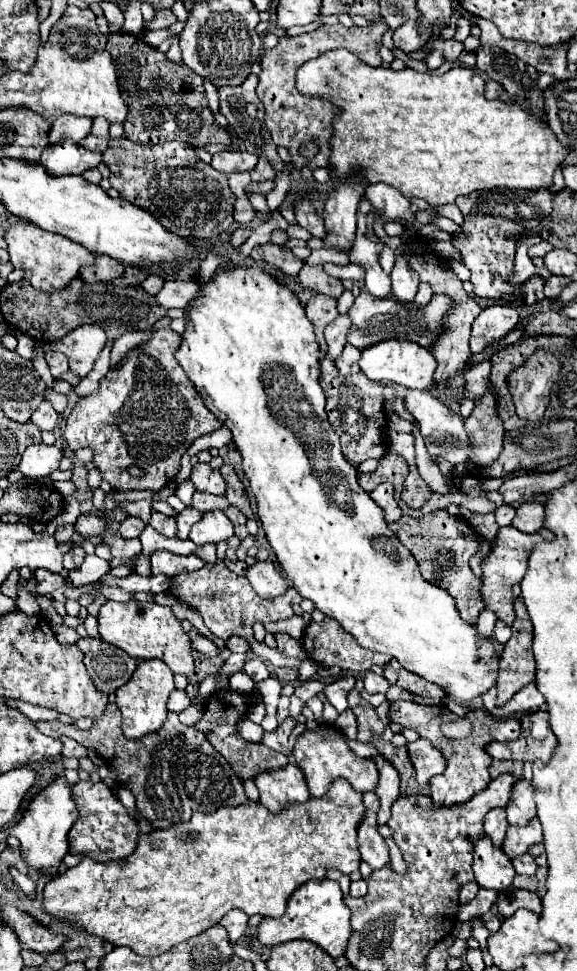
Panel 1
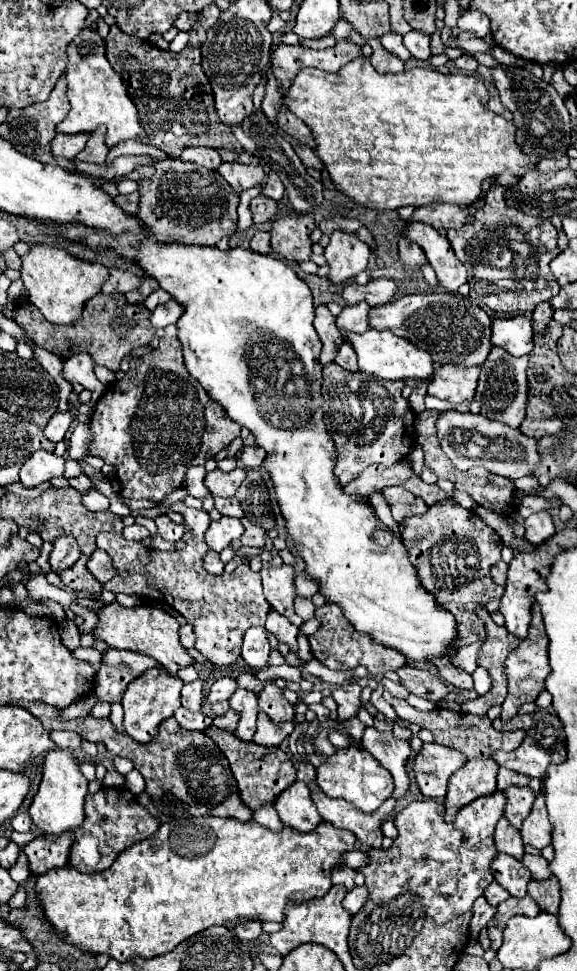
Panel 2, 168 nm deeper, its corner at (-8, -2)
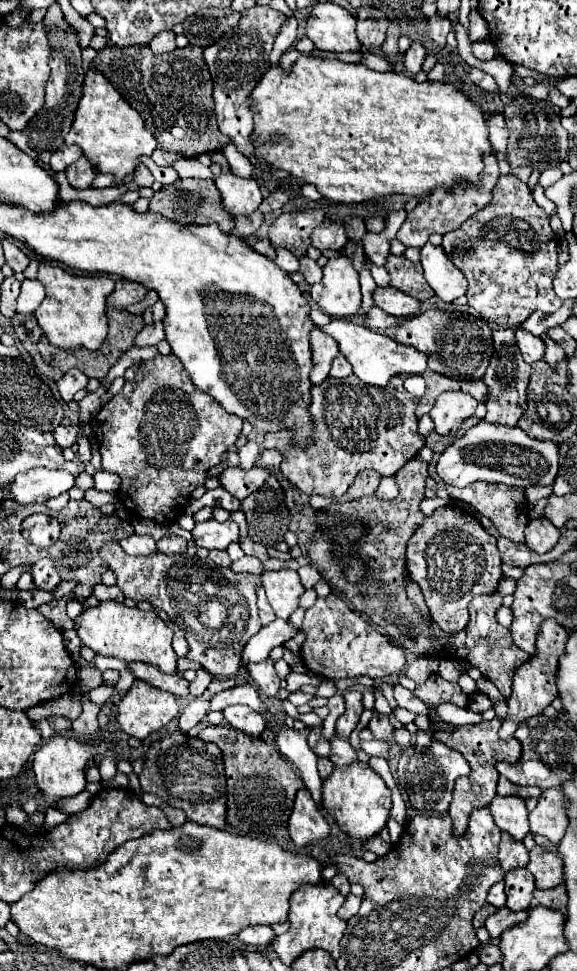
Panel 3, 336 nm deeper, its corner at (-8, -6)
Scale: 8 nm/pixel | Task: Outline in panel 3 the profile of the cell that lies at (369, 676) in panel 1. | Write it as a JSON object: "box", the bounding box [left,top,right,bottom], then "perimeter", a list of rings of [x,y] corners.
{"box":[395,686,429,714],"perimeter":[[[395,686],[395,700],[397,700],[397,706],[399,708],[405,708],[409,712],[415,712],[415,714],[427,714],[429,708],[425,708],[425,704],[407,688],[403,686]]]}

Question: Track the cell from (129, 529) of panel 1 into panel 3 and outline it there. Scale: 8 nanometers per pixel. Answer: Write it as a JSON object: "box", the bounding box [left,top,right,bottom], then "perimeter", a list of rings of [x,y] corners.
{"box":[121,534,157,556],"perimeter":[[[133,534],[125,540],[121,540],[121,548],[133,556],[149,556],[149,554],[157,552],[155,540],[149,536],[139,536],[139,534]]]}

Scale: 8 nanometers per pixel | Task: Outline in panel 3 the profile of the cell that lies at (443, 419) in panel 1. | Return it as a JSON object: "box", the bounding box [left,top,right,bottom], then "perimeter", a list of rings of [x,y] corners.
{"box":[437,422,559,488],"perimeter":[[[479,422],[471,430],[467,430],[457,442],[447,446],[437,462],[439,478],[455,488],[465,488],[477,480],[485,482],[501,482],[507,486],[547,486],[555,482],[559,472],[559,444],[541,442],[527,436],[519,426],[501,426]]]}

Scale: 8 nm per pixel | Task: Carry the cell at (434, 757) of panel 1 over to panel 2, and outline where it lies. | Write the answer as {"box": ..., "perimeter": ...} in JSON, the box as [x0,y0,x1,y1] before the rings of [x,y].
{"box":[415,744,465,798],"perimeter":[[[423,744],[415,756],[415,778],[427,798],[443,798],[449,776],[465,764],[465,756],[441,744]]]}

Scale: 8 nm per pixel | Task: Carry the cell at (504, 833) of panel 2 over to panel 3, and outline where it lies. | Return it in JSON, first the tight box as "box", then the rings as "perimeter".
{"box":[499,834,529,872],"perimeter":[[[503,834],[501,844],[499,844],[499,862],[505,872],[527,866],[529,850],[523,846],[523,842],[513,840],[509,834]]]}

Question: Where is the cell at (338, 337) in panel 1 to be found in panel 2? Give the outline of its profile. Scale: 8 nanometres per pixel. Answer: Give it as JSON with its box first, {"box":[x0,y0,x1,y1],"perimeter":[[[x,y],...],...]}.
{"box":[337,302,369,332],"perimeter":[[[359,302],[355,306],[345,306],[343,312],[337,316],[337,328],[339,332],[365,332],[369,330],[367,324],[367,314],[369,314],[369,304]]]}

